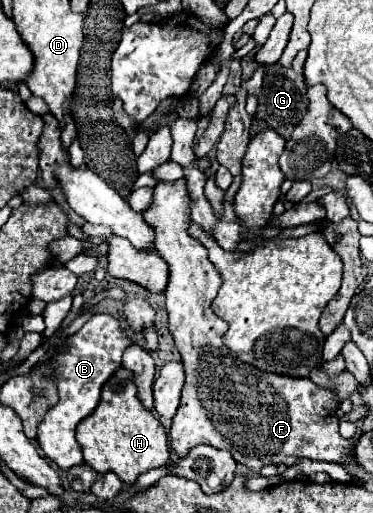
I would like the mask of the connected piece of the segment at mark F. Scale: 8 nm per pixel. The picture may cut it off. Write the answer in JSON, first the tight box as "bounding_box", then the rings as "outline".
{"bounding_box":[143,178,355,472],"outline":[[[185,178],[177,182],[159,182],[159,186],[155,186],[151,208],[143,212],[145,222],[153,226],[157,236],[155,252],[169,264],[171,276],[169,276],[169,286],[165,290],[169,332],[181,354],[181,362],[185,370],[181,404],[169,432],[171,448],[177,452],[179,458],[185,458],[191,448],[199,444],[209,444],[219,450],[229,450],[239,464],[245,464],[253,472],[259,472],[267,464],[293,466],[303,458],[335,462],[341,466],[355,462],[355,444],[351,440],[341,438],[339,434],[339,418],[337,418],[339,400],[333,388],[321,388],[313,384],[309,378],[289,378],[289,376],[261,372],[237,360],[237,354],[233,354],[223,344],[221,336],[227,330],[227,322],[215,316],[211,310],[211,302],[221,286],[221,276],[215,270],[215,266],[209,262],[207,250],[187,234],[189,206],[191,206],[187,194],[189,192],[185,186]]]}

